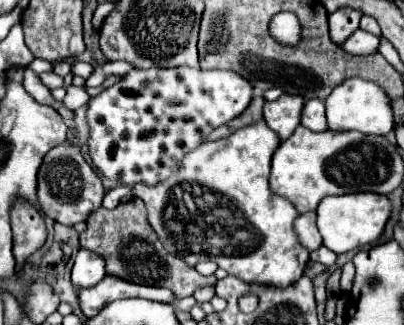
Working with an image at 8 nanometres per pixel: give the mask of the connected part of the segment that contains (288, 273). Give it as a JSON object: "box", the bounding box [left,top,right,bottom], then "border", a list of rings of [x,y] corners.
{"box":[133,120,309,290],"border":[[[261,120],[235,130],[229,138],[201,144],[197,150],[185,156],[183,170],[173,174],[173,178],[167,178],[153,188],[133,186],[133,196],[145,202],[147,220],[161,238],[165,250],[189,266],[195,266],[201,260],[217,262],[217,266],[227,270],[227,274],[247,284],[265,284],[281,290],[295,284],[303,276],[309,252],[301,248],[297,238],[293,238],[293,218],[297,218],[297,210],[289,200],[275,196],[269,190],[267,180],[271,156],[277,146],[279,138]]]}

